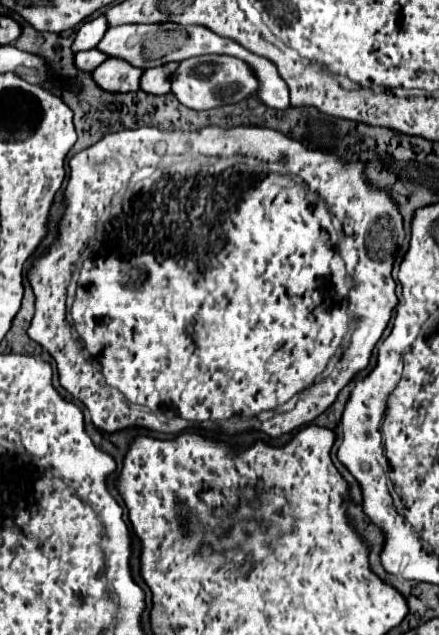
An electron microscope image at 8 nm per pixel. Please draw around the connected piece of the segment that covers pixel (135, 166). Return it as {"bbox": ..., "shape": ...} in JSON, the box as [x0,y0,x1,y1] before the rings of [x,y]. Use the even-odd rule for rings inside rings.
{"bbox":[27,125,404,439],"shape":[[[208,125],[208,127],[202,127],[198,131],[160,131],[158,127],[138,127],[138,129],[122,129],[122,131],[116,131],[116,133],[106,133],[98,143],[94,143],[92,147],[76,153],[70,159],[70,181],[68,181],[68,187],[64,191],[64,215],[58,221],[58,237],[56,237],[54,243],[50,243],[34,259],[32,267],[28,269],[28,281],[30,281],[32,291],[36,295],[36,313],[34,313],[34,319],[30,323],[27,334],[32,341],[42,345],[54,357],[56,367],[58,367],[58,375],[60,375],[60,385],[74,399],[82,401],[88,407],[88,411],[92,415],[92,423],[94,423],[96,429],[102,429],[106,433],[118,433],[118,431],[128,429],[128,427],[142,427],[142,415],[146,415],[146,417],[150,415],[142,407],[148,407],[152,411],[152,419],[148,419],[148,429],[160,431],[160,433],[172,433],[172,427],[169,427],[170,429],[154,429],[152,423],[156,423],[158,417],[160,417],[156,413],[178,413],[178,417],[188,419],[188,421],[210,421],[210,419],[212,421],[226,421],[226,419],[232,419],[223,423],[221,427],[215,427],[216,430],[230,436],[256,429],[266,433],[272,439],[278,439],[278,437],[282,437],[286,433],[292,433],[300,425],[306,425],[306,423],[314,421],[320,413],[324,413],[336,401],[338,393],[360,371],[364,371],[368,367],[372,349],[374,349],[376,341],[382,337],[382,333],[384,333],[384,329],[386,329],[386,325],[390,321],[392,309],[398,303],[396,291],[394,291],[396,285],[394,285],[394,279],[392,279],[392,267],[394,267],[394,261],[396,261],[396,243],[400,243],[400,241],[398,239],[388,239],[388,237],[396,237],[396,235],[402,237],[402,233],[404,233],[402,215],[400,215],[398,207],[394,205],[394,197],[390,197],[390,191],[378,189],[376,185],[370,185],[370,181],[366,181],[366,173],[364,173],[362,165],[352,163],[352,161],[344,163],[342,157],[332,155],[332,153],[306,149],[306,145],[302,145],[300,141],[294,141],[292,137],[286,137],[284,133],[278,133],[274,129],[258,127],[258,125],[238,125],[238,127],[228,127],[228,129],[218,127],[218,125]],[[106,207],[110,209],[110,217],[106,219],[104,227],[96,227],[98,215]],[[332,213],[342,221],[342,235],[354,237],[356,259],[354,259],[354,253],[352,253],[352,259],[348,257],[348,263],[346,263],[346,255],[340,255],[340,251],[338,251],[338,239],[336,239],[336,229],[332,225]],[[92,235],[94,235],[94,239],[86,247],[88,259],[82,263],[82,269],[80,269],[78,289],[76,289],[76,295],[74,295],[70,315],[72,315],[72,325],[78,331],[82,345],[88,349],[88,353],[94,359],[100,361],[100,369],[102,369],[102,375],[106,377],[106,381],[102,377],[96,377],[96,373],[92,375],[92,365],[86,359],[86,351],[70,335],[70,327],[66,323],[66,285],[70,281],[70,275],[72,275],[72,271],[74,271],[74,267],[76,267],[76,263],[80,259],[80,253],[82,253],[86,241]],[[344,299],[349,304],[348,307],[356,307],[356,310],[362,310],[362,314],[357,316],[358,325],[354,333],[352,333],[352,343],[346,349],[340,363],[336,365],[334,373],[328,379],[320,381],[322,371],[326,369],[328,361],[336,355],[336,351],[338,351],[338,347],[342,343],[342,337],[348,333],[348,315],[346,315],[346,309],[342,307]],[[108,385],[112,389],[118,389],[126,397],[126,401],[130,401],[132,405],[126,403],[122,395],[118,397],[118,391],[110,391]],[[296,395],[300,397],[300,403],[296,403],[292,411],[276,413],[268,421],[258,420],[258,415],[262,411],[276,411],[276,407],[284,405],[286,401],[290,401]]]}

